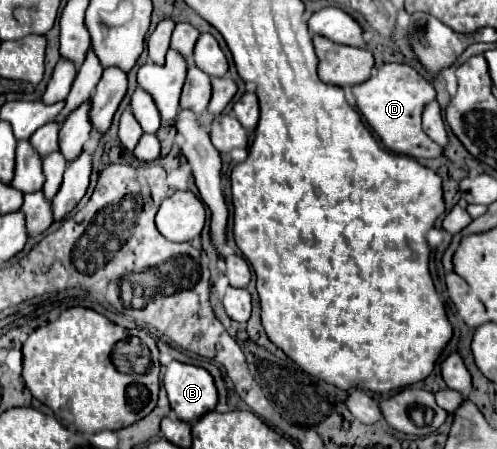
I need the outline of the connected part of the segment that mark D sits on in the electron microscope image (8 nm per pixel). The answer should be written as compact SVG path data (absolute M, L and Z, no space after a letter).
M396 62L384 64L370 80L352 86L352 92L356 96L358 112L366 118L370 128L390 152L412 158L440 158L444 154L442 146L434 144L422 130L422 108L436 98L436 90L432 82L428 82L412 66Z

